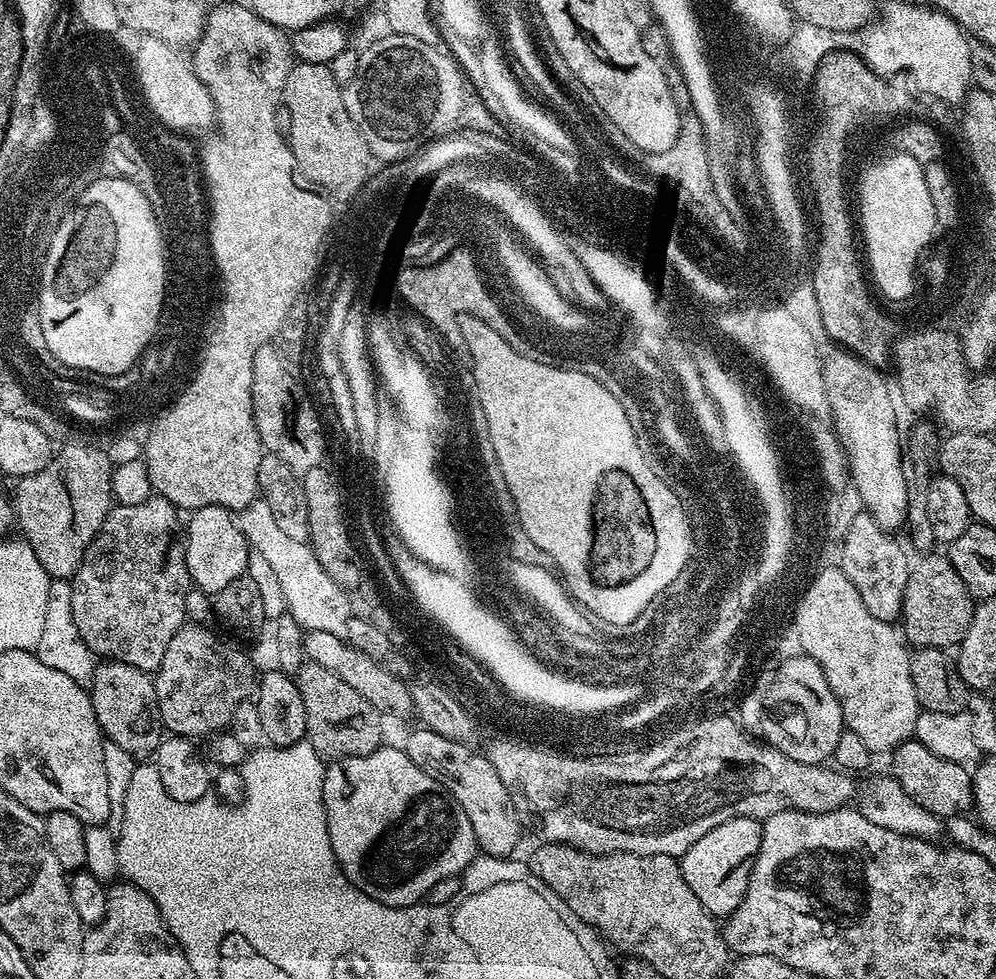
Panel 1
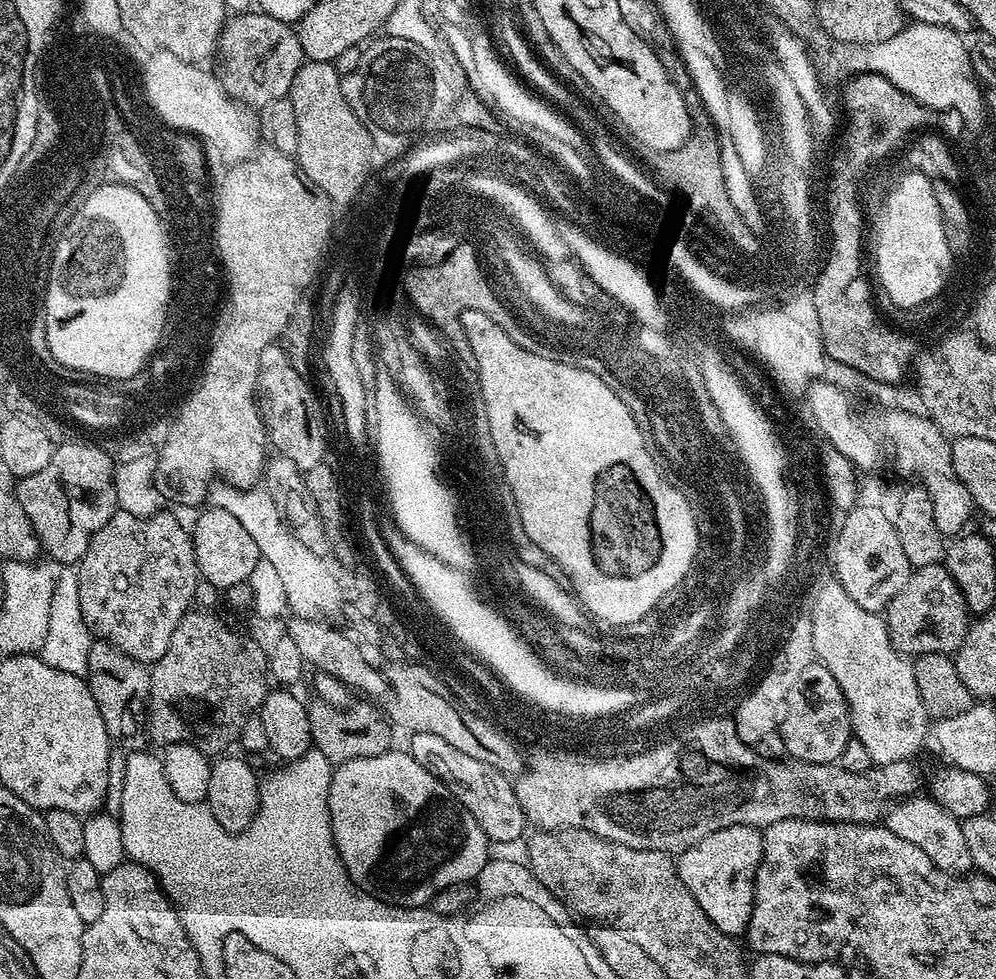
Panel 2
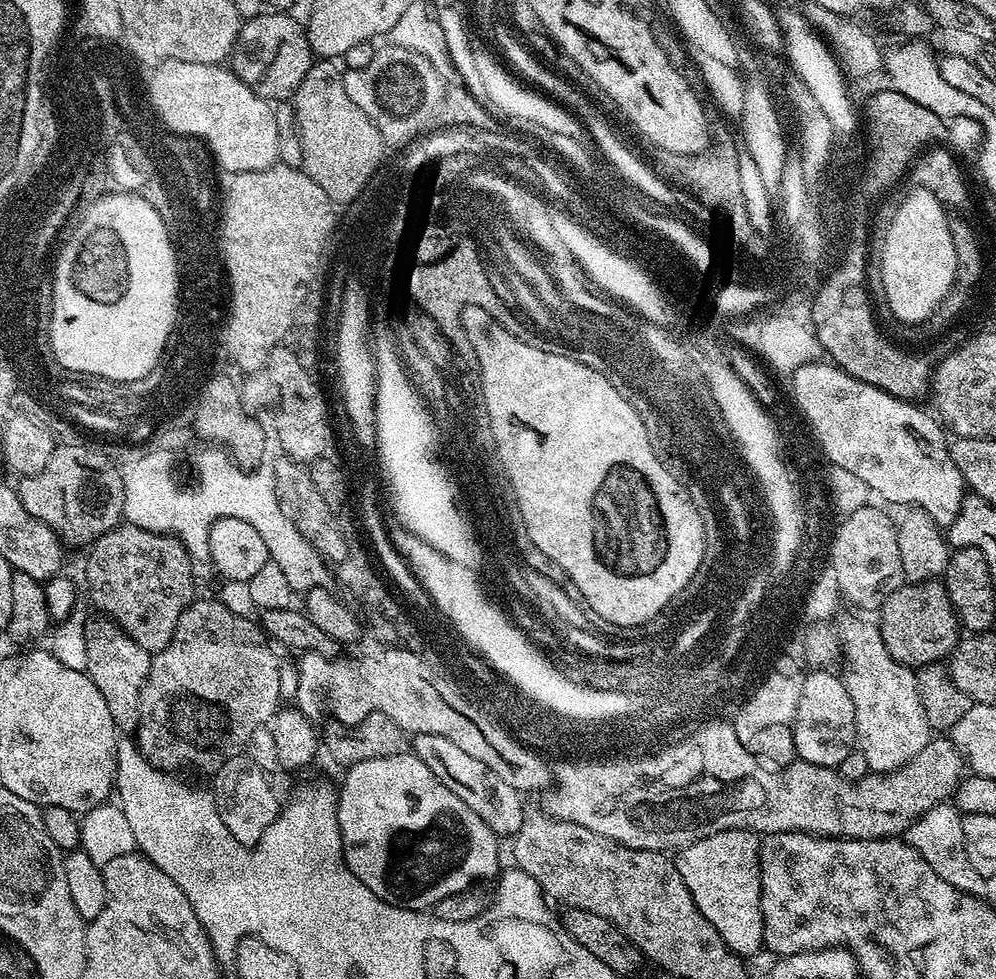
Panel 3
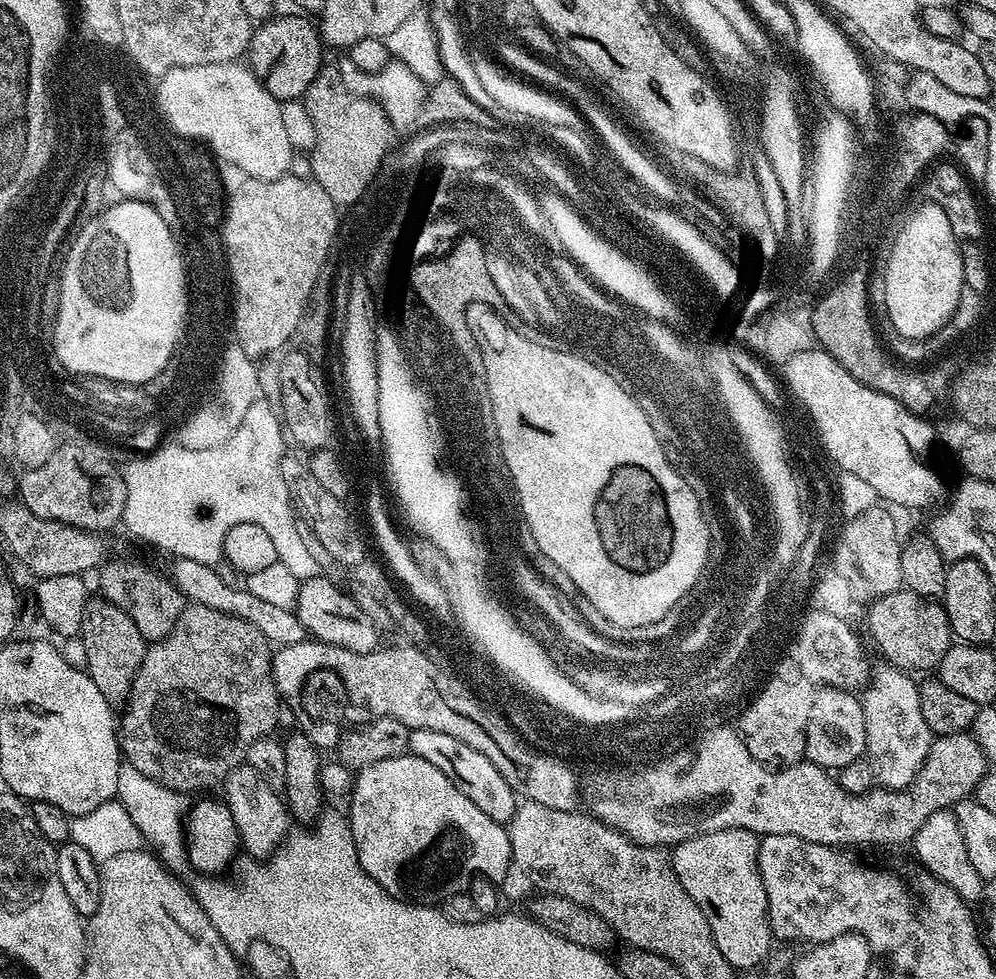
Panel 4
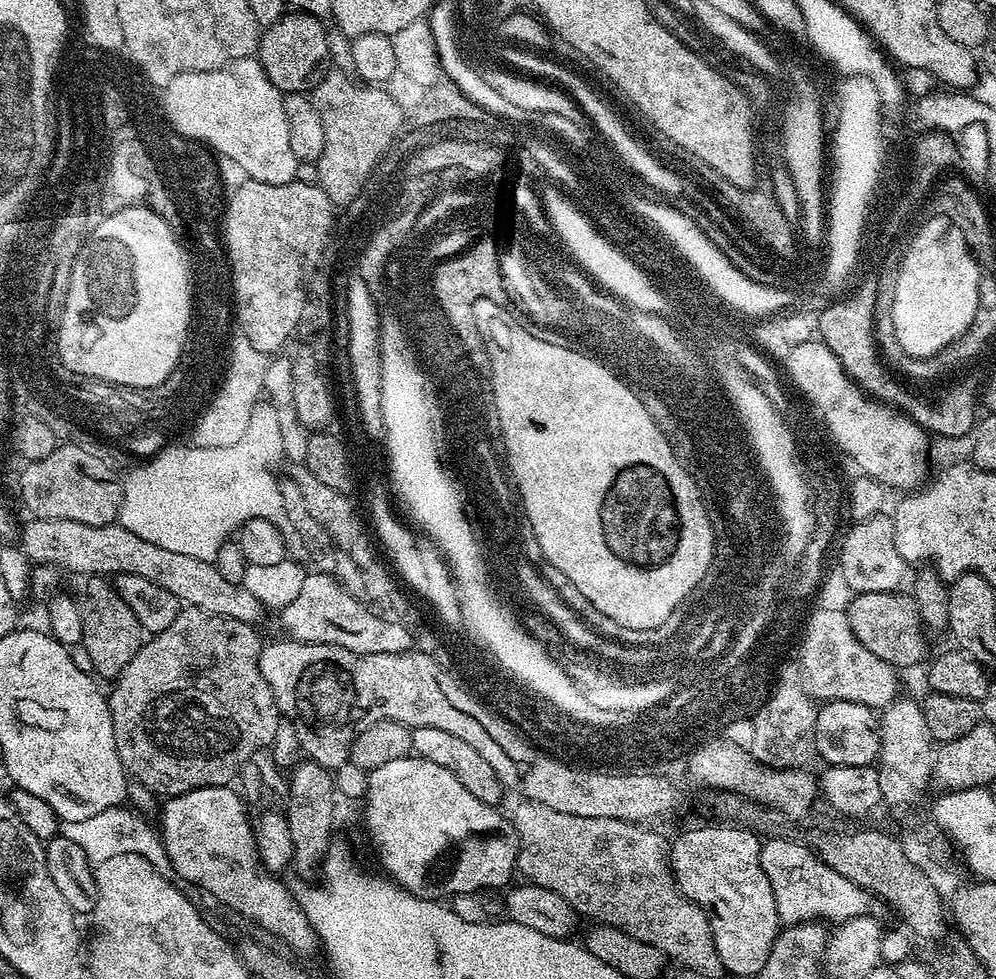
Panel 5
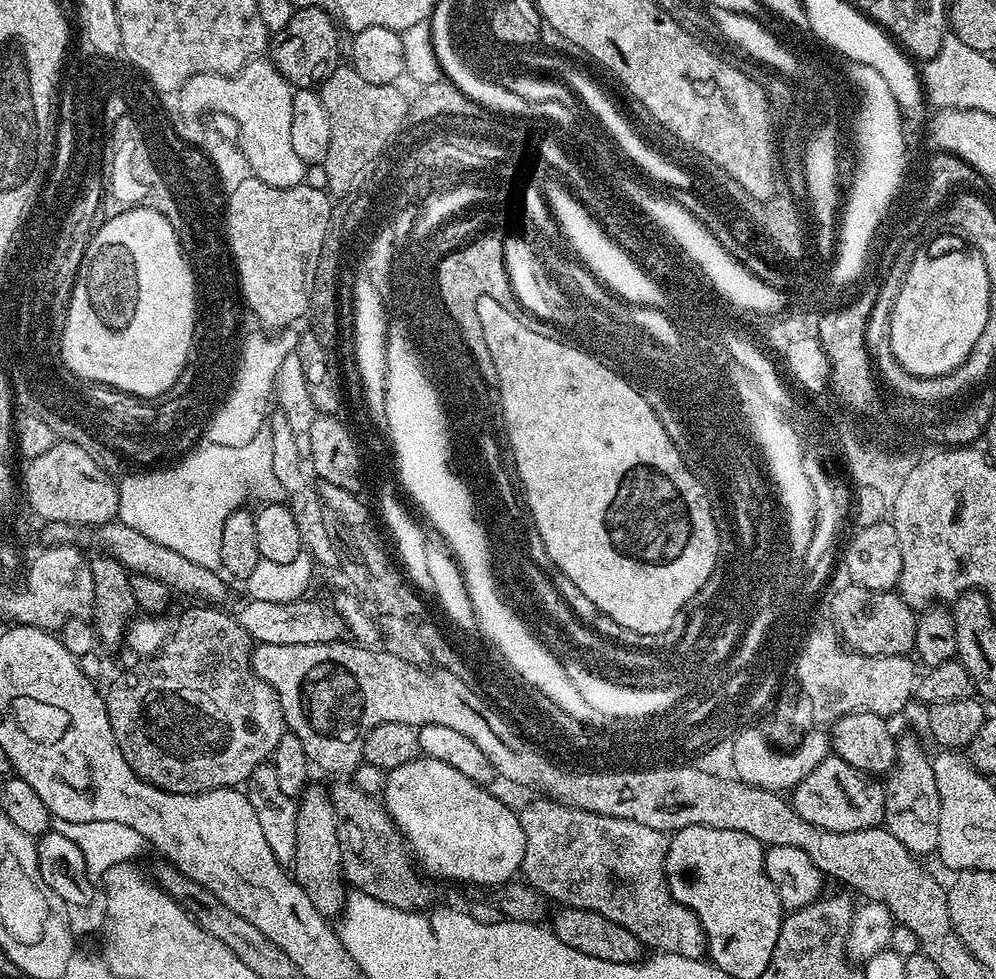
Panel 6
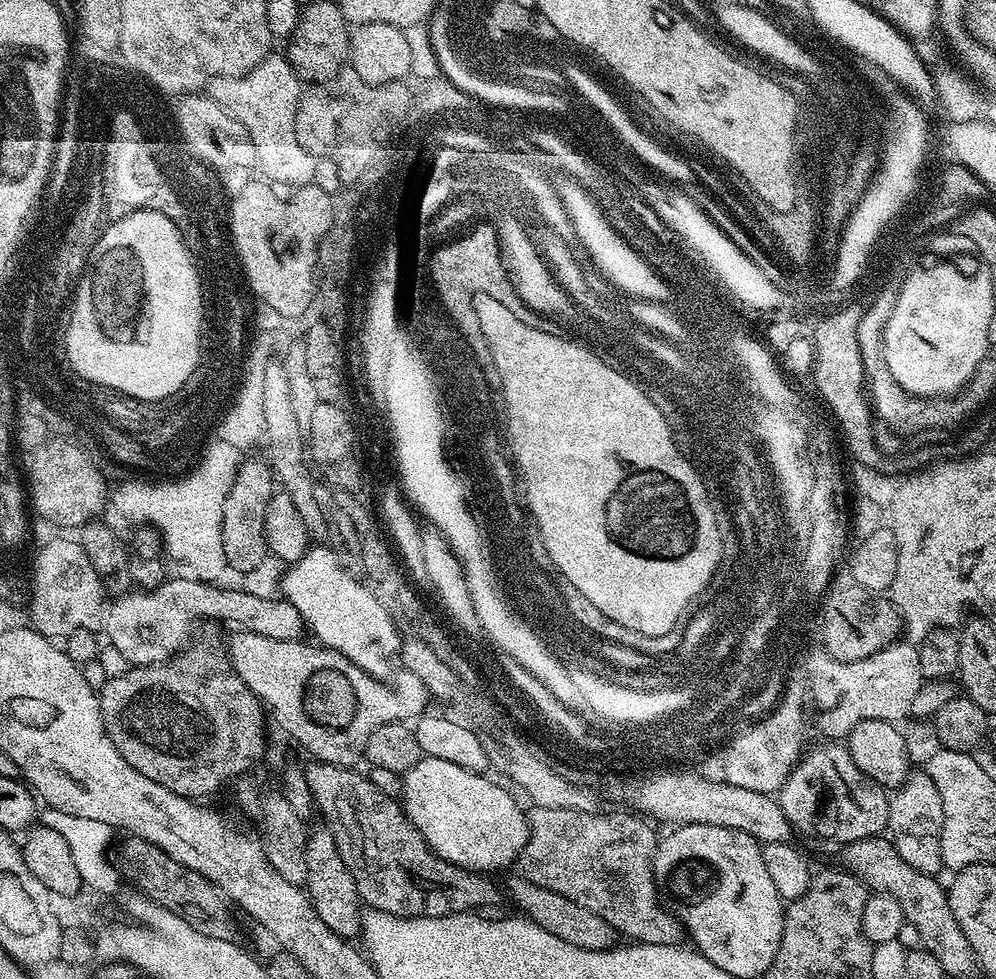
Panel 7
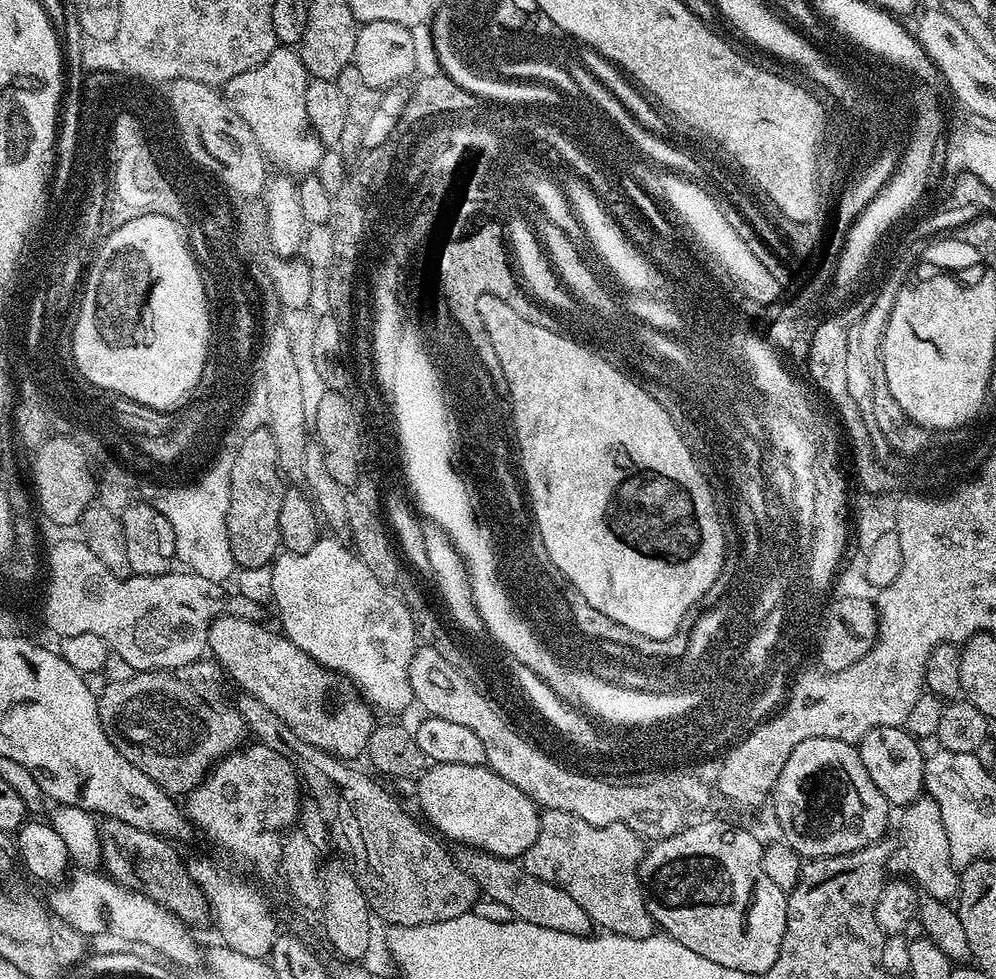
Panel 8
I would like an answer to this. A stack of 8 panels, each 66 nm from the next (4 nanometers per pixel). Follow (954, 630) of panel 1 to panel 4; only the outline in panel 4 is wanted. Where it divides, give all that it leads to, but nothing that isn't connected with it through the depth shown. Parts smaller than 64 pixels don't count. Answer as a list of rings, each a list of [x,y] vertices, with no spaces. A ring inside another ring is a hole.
[[[901,590],[891,592],[867,605],[868,636],[883,659],[909,674],[939,669],[946,650],[954,643],[952,628],[943,603]]]

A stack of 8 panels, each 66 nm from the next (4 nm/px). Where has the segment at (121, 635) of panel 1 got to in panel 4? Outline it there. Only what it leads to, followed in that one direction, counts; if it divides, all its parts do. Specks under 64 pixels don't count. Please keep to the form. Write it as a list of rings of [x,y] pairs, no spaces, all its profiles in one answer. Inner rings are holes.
[[[109,559],[100,565],[99,595],[105,600],[114,602],[130,618],[134,618],[134,626],[144,635],[145,641],[155,642],[166,638],[170,630],[174,630],[174,622],[182,614],[186,599],[172,583],[171,579],[162,571],[143,564],[140,560],[115,560]]]

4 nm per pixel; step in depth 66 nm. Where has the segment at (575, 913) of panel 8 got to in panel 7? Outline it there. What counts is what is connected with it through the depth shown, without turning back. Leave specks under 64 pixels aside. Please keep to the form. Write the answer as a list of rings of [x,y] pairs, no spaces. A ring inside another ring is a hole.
[[[515,874],[506,883],[506,896],[521,908],[523,915],[534,921],[542,930],[554,934],[554,938],[562,938],[570,948],[582,950],[598,950],[605,952],[607,948],[617,947],[618,933],[610,922],[598,918],[598,914],[578,906],[578,902],[570,902],[570,898],[562,898],[562,894],[554,894],[554,890],[546,890],[534,882],[530,882],[523,874]]]

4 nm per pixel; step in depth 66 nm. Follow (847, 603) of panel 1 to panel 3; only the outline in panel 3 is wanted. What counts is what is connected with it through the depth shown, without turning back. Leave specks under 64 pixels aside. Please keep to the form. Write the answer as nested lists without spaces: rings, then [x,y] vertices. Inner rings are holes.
[[[848,618],[845,630],[838,639],[838,646],[844,651],[844,664],[848,673],[842,679],[854,702],[856,743],[858,750],[866,754],[868,771],[872,774],[887,774],[910,762],[927,746],[930,729],[922,702],[918,698],[916,673],[891,656],[880,637],[880,629],[868,620]]]

